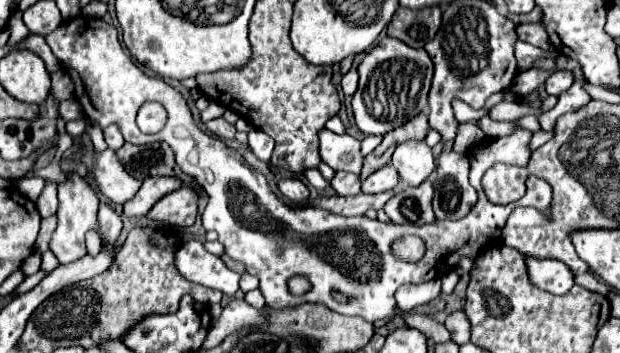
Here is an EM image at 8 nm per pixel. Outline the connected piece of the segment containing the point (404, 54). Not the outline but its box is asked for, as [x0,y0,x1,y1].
[353,36,433,134]

